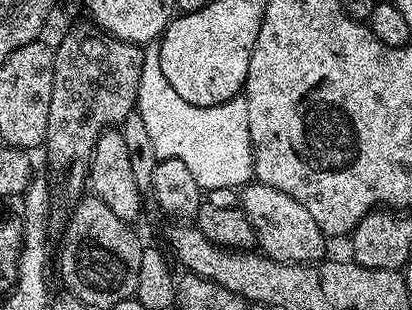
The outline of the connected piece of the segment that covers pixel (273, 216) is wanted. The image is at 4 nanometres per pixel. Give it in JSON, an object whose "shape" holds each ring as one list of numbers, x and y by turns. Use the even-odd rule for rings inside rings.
{"shape":[[251,182,241,189,240,207,252,222,256,233,256,244,265,255,283,262,318,262,327,255,327,237,323,236,316,218,304,210,296,198,284,194,267,184]]}

